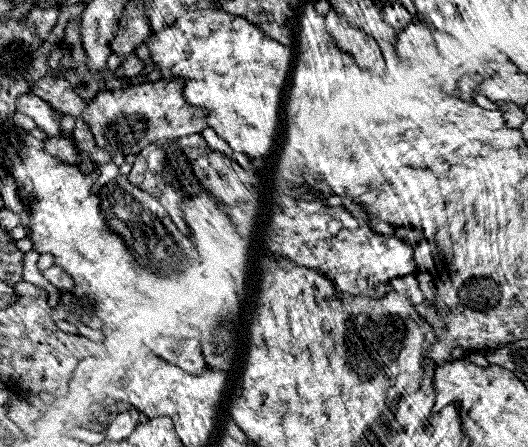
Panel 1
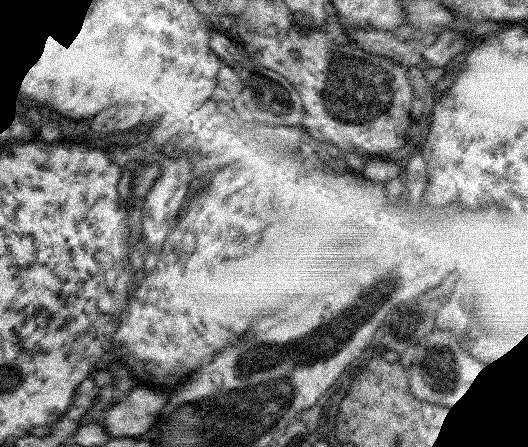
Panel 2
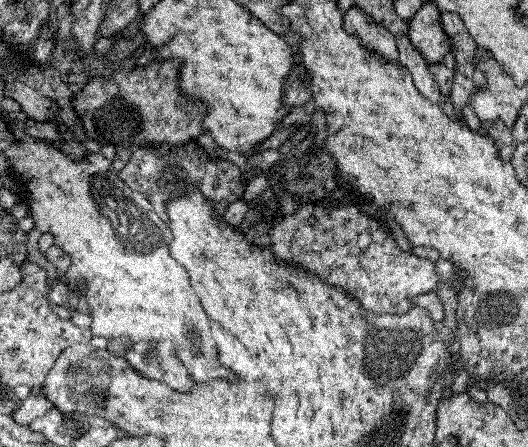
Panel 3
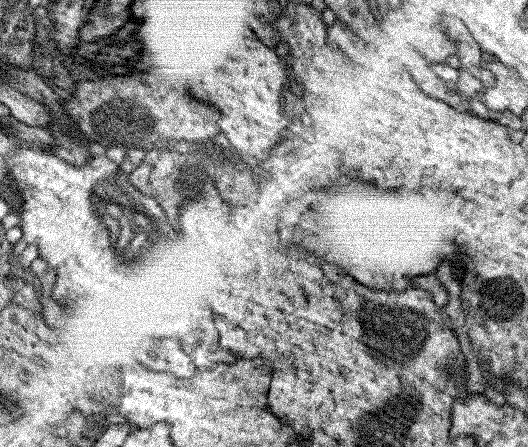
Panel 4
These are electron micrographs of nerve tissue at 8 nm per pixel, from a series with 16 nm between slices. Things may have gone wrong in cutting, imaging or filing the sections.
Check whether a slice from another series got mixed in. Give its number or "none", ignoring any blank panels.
2

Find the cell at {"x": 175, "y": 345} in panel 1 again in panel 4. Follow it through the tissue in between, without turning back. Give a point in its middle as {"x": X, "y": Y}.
{"x": 161, "y": 355}

